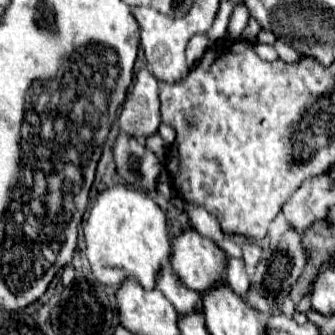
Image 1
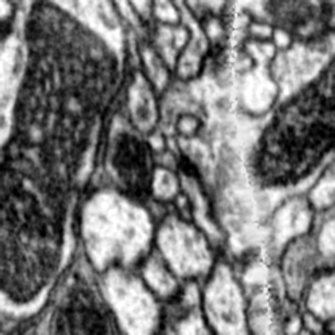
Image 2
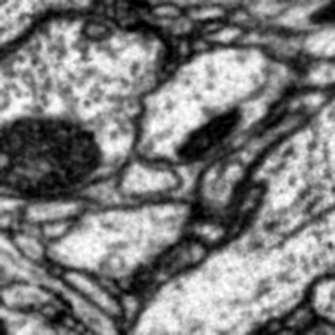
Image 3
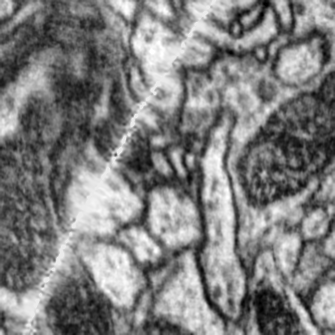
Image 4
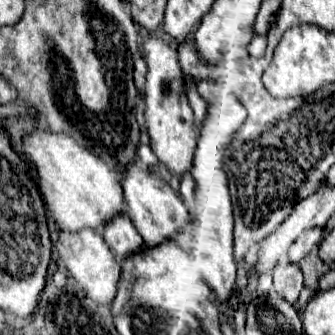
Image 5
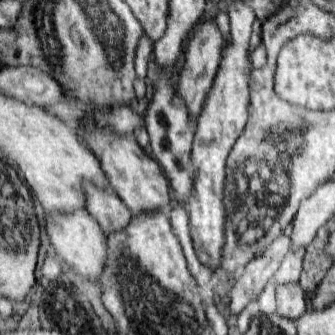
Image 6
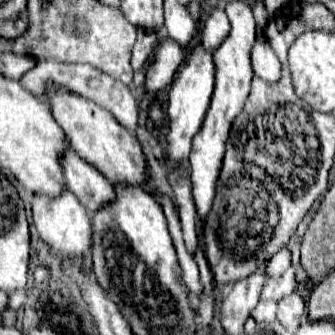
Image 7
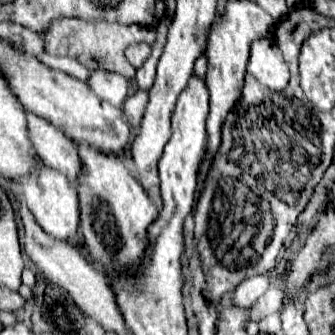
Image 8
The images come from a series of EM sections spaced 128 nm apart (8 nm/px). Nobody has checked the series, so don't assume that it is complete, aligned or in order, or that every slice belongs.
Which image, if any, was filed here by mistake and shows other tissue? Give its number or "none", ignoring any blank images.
3

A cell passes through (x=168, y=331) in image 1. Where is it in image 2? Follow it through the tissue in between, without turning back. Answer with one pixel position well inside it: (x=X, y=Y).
(x=138, y=315)

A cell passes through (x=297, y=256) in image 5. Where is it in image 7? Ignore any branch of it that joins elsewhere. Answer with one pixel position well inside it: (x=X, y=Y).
(x=277, y=288)

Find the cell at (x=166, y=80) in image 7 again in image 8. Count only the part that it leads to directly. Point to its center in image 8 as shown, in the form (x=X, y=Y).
(x=134, y=108)

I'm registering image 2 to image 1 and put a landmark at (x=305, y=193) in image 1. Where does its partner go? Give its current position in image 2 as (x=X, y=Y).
(x=305, y=187)

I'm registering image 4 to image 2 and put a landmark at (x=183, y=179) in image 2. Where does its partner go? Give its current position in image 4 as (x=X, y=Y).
(x=185, y=169)

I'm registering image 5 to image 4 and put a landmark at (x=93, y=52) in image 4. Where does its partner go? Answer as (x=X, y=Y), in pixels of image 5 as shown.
(x=94, y=53)

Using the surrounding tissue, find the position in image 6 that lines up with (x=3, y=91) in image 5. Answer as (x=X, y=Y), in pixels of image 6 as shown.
(x=4, y=86)

